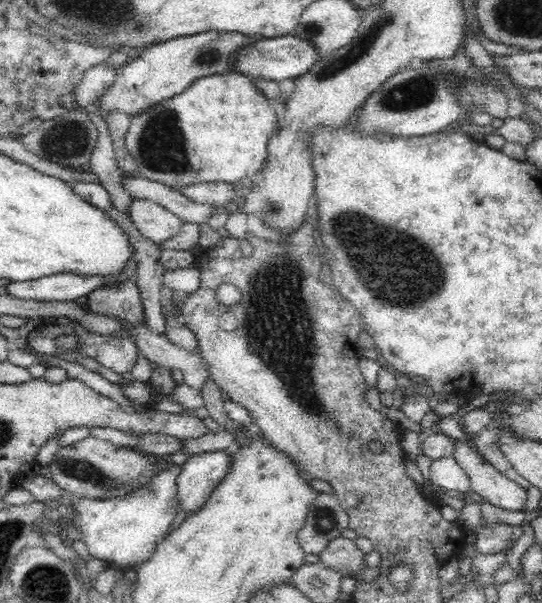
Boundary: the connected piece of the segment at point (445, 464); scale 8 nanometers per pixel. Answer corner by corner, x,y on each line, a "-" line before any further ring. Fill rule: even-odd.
452,455
431,462
430,480
438,490
457,490
462,494
471,490
471,480

